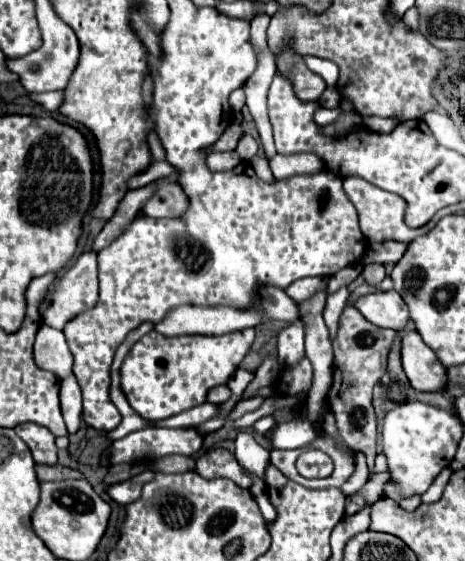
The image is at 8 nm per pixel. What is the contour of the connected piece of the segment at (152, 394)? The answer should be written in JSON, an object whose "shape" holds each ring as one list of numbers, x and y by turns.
{"shape":[[253,327,225,335,165,337,157,331,141,337,121,365,121,389,129,405,147,421,167,419,191,407,203,405,209,389,225,385,241,365,253,343]]}

